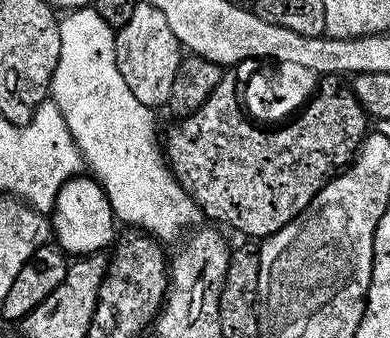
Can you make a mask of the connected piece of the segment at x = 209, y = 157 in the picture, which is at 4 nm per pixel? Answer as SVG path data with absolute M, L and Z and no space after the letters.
M224 77L222 81L217 85L217 89L213 89L213 93L209 93L209 97L205 101L205 105L201 105L199 111L193 112L191 115L182 116L175 124L167 131L167 139L165 135L165 158L167 166L171 168L175 179L185 189L185 193L191 200L199 206L200 212L204 216L207 215L216 224L222 225L224 228L232 227L235 231L240 231L243 235L252 235L255 241L262 241L267 238L268 235L277 233L277 229L281 229L285 225L289 225L289 221L293 221L305 208L311 204L313 197L317 197L317 193L324 187L325 184L330 181L333 176L342 171L344 167L350 164L351 160L355 158L360 143L363 142L365 136L368 134L369 116L366 111L363 110L363 106L355 100L354 90L350 86L347 87L335 77L322 78L319 82L319 86L316 88L314 95L302 106L301 110L288 122L286 125L276 126L276 131L262 131L262 126L256 125L249 118L247 111L244 110L244 105L241 102L240 92L236 89L235 83L231 80L231 77Z

